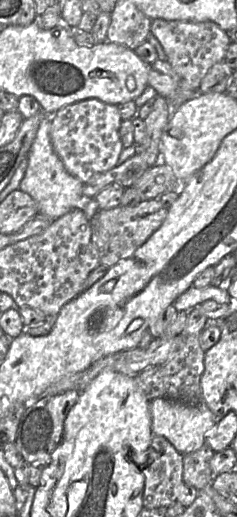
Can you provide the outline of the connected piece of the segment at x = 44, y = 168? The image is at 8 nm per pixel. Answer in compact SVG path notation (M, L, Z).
M45 117L37 130L35 139L27 156L27 168L19 189L29 194L36 202L38 213L56 220L71 210L81 206L84 183L70 174L60 157L56 154L51 141L50 117Z

